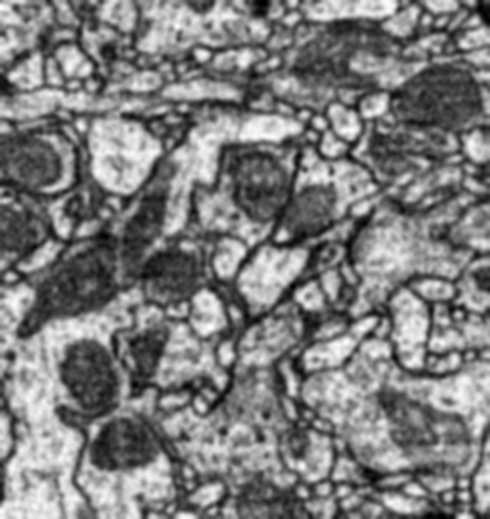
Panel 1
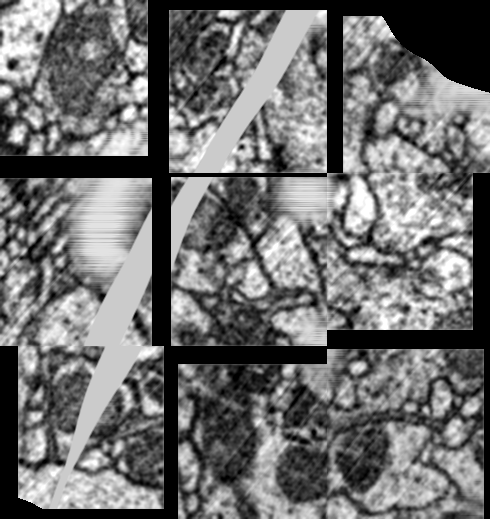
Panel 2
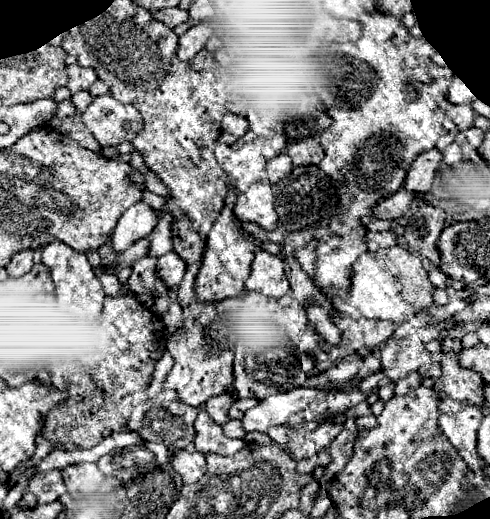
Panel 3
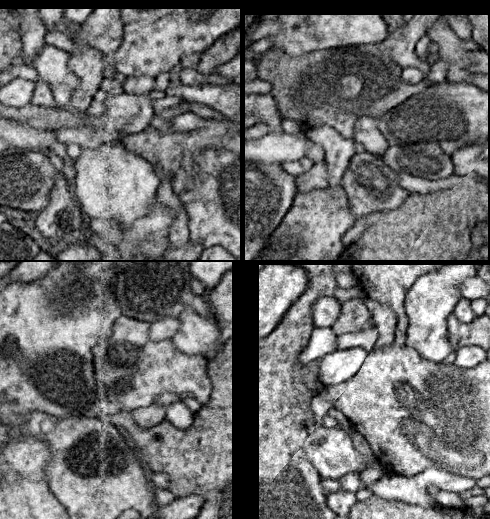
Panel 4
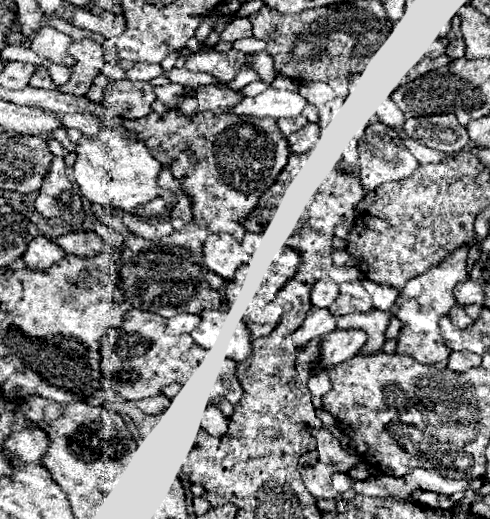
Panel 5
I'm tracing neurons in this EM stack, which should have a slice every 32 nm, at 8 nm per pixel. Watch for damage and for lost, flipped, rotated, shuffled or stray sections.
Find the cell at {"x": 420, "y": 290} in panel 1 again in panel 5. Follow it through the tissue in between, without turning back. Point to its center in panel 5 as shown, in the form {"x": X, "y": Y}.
{"x": 471, "y": 292}

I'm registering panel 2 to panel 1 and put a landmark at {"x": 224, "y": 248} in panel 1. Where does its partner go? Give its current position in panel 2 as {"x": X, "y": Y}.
{"x": 243, "y": 282}

